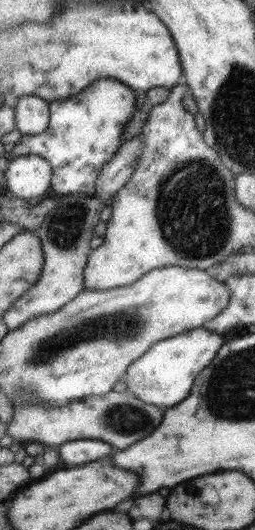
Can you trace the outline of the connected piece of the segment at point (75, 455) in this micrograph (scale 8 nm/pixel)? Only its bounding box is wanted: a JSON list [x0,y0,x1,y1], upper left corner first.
[57,439,111,465]

